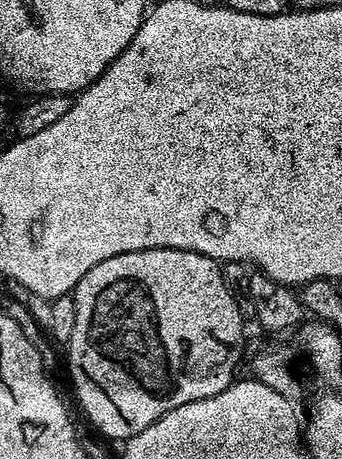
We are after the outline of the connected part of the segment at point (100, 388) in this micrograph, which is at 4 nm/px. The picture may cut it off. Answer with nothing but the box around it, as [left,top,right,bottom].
[65,248,245,442]

